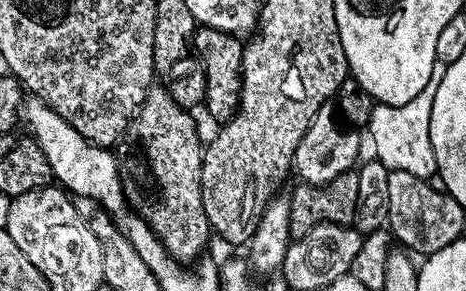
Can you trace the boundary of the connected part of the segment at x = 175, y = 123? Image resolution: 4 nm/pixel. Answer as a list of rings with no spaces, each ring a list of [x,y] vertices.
[[[158,88],[148,90],[144,103],[130,120],[133,132],[117,142],[118,173],[122,177],[122,192],[138,216],[162,240],[171,257],[190,263],[212,237],[202,202],[204,141],[198,138],[195,114],[176,103],[169,88]]]

